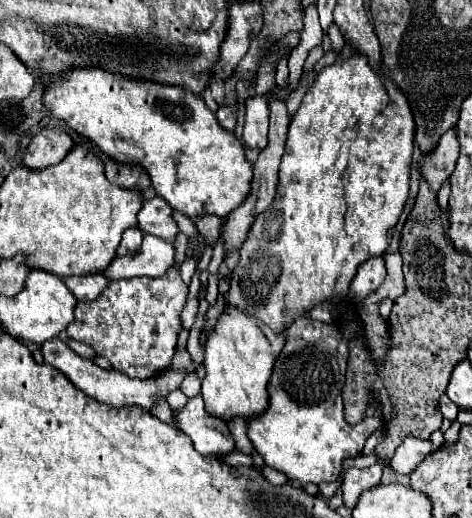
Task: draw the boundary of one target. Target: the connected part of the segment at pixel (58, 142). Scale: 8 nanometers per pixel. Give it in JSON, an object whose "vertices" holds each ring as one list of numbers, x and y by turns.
{"vertices":[[48,128,38,132,22,154,22,166,30,170,44,170,64,160,72,148,72,138,60,128]]}

